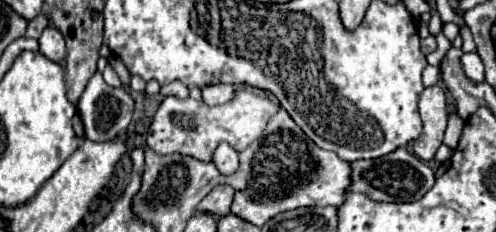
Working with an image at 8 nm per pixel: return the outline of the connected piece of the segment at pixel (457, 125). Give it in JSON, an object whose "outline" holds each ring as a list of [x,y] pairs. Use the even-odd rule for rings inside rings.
{"outline":[[[457,113],[451,114],[449,116],[443,144],[447,145],[452,149],[456,149],[462,135],[464,125],[465,121],[461,119]]]}

